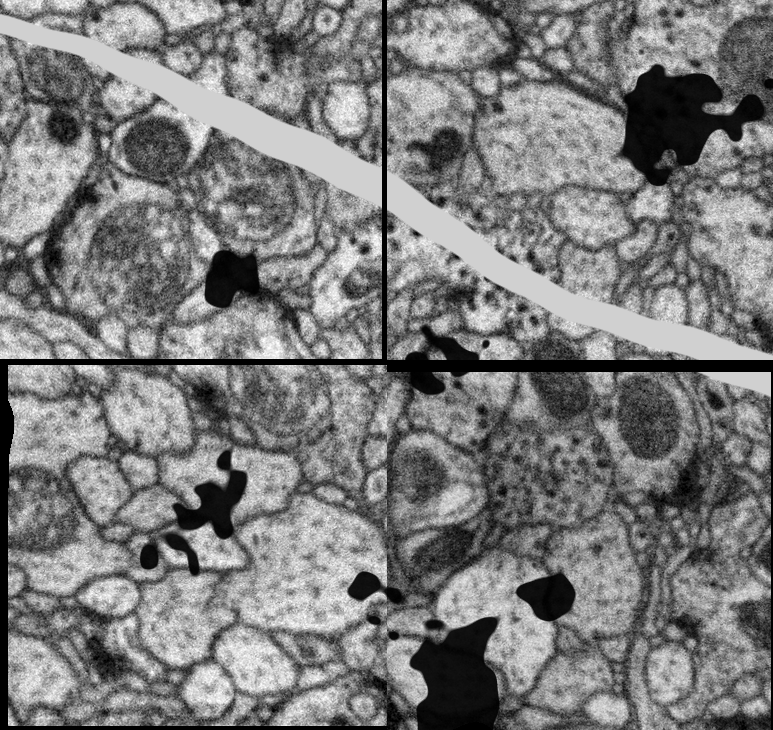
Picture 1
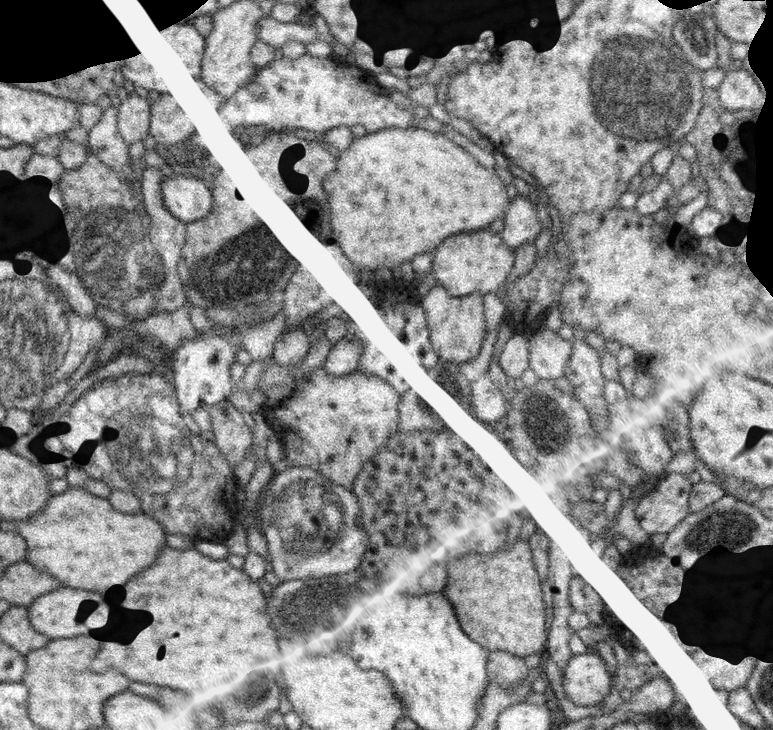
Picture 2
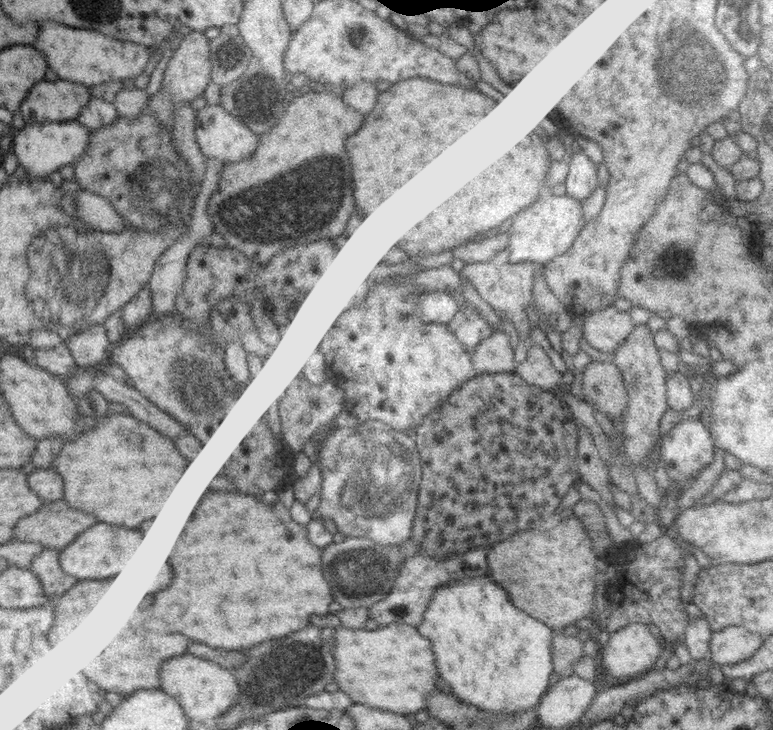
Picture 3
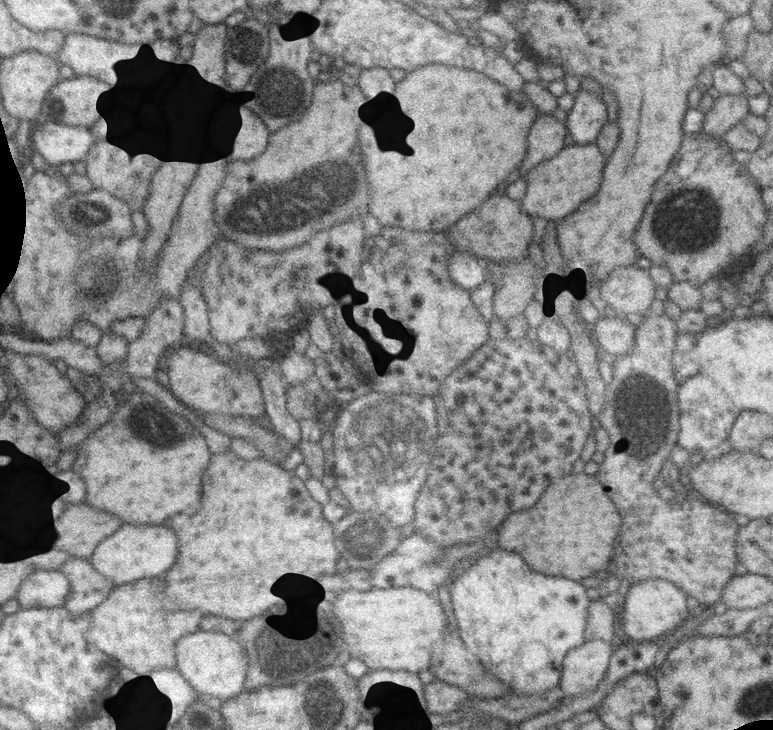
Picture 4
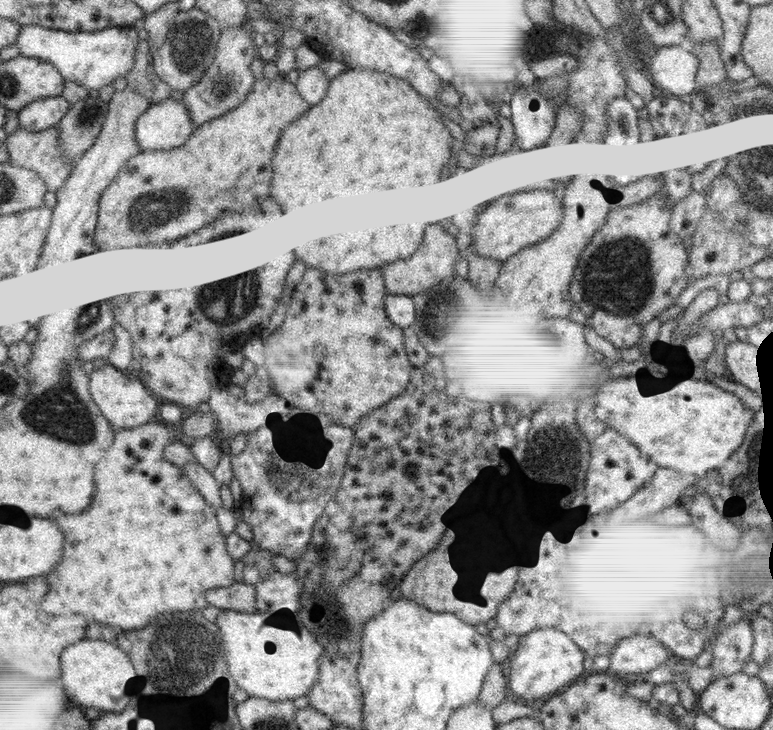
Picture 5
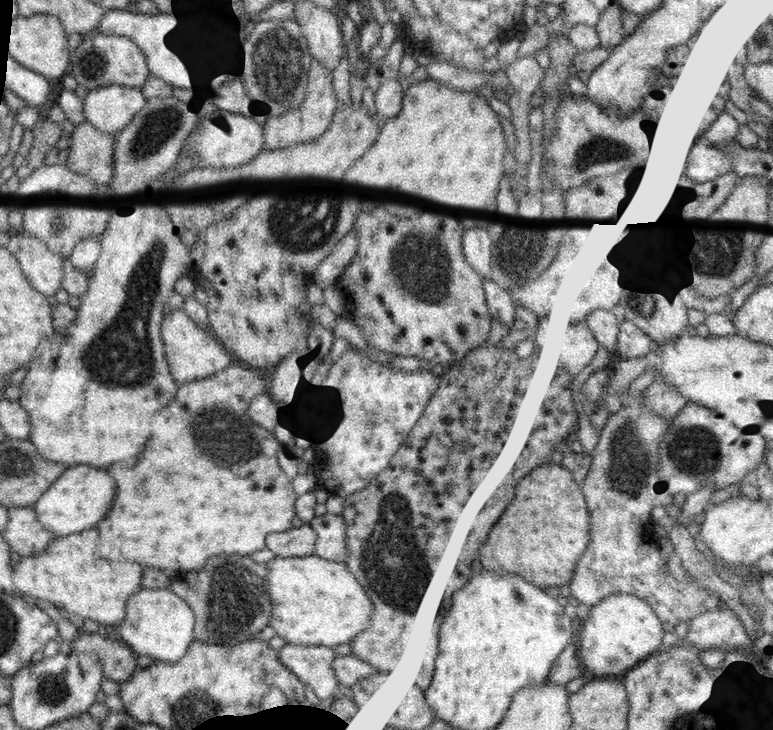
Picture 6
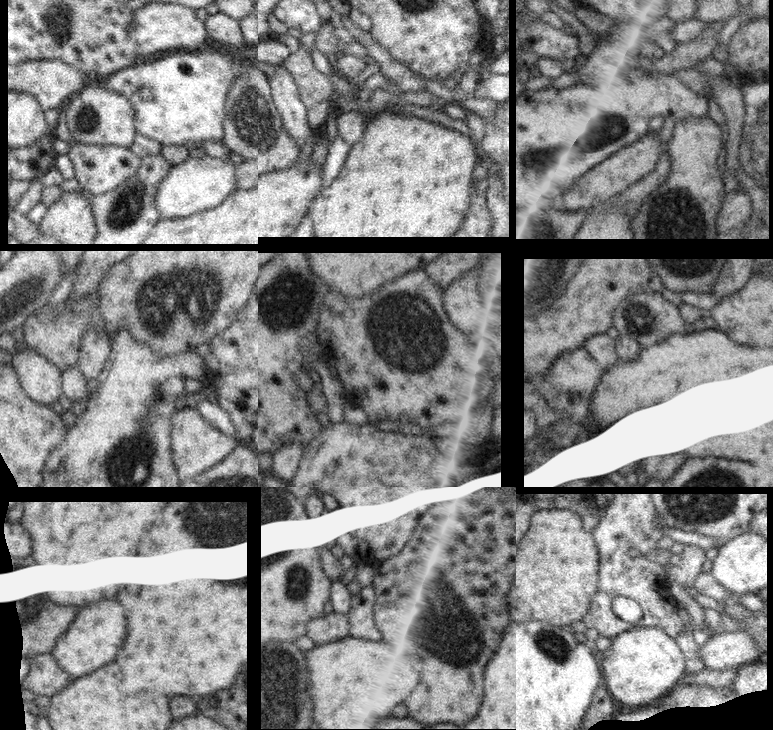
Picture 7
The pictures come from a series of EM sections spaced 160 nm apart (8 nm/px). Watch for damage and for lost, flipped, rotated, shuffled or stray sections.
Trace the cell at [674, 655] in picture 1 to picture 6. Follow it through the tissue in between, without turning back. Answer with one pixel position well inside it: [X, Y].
[622, 632]

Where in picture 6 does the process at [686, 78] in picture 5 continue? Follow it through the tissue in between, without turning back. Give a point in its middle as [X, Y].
[770, 84]

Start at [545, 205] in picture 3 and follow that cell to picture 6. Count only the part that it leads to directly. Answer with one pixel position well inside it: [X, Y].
[603, 199]

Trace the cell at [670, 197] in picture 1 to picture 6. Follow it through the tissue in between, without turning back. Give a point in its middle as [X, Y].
[622, 83]

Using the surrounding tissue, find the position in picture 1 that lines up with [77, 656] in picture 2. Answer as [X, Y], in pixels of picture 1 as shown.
[178, 590]

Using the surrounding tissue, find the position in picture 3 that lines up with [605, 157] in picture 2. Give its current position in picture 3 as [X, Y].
[659, 130]

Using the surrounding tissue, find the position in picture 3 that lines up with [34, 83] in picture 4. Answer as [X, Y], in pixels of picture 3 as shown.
[14, 82]

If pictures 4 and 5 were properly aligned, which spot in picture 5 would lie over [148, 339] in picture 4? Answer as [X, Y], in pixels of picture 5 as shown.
[74, 345]

